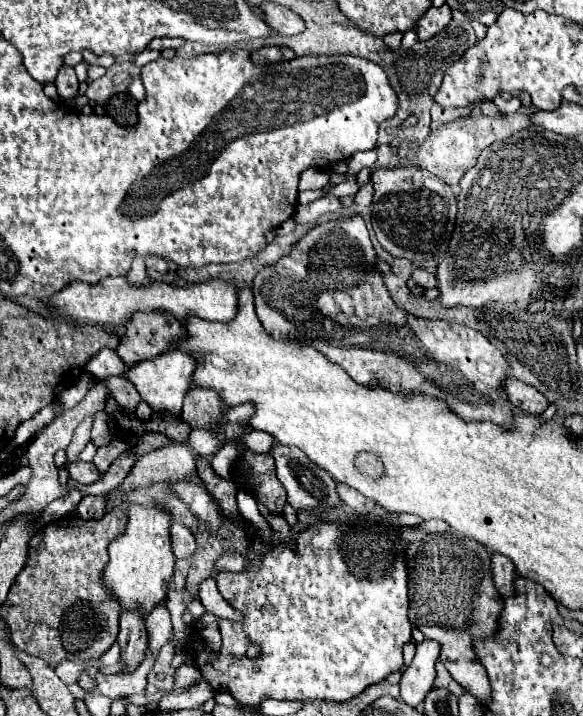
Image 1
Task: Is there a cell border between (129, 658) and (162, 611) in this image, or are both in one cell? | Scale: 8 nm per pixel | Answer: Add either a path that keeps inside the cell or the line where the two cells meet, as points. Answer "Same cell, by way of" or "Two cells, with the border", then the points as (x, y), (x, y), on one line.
Two cells, with the border (145, 615), (145, 625), (147, 628), (149, 644), (148, 650)

